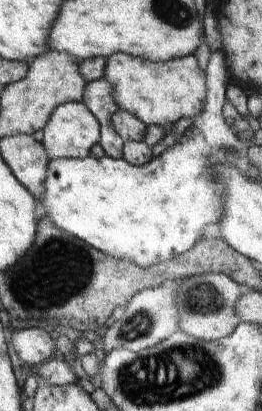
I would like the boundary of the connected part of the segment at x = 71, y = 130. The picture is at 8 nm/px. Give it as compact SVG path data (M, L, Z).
M69 102L57 106L47 125L42 129L40 142L45 148L46 154L50 160L59 158L79 159L86 158L91 147L100 140L100 125L97 118L81 102Z

